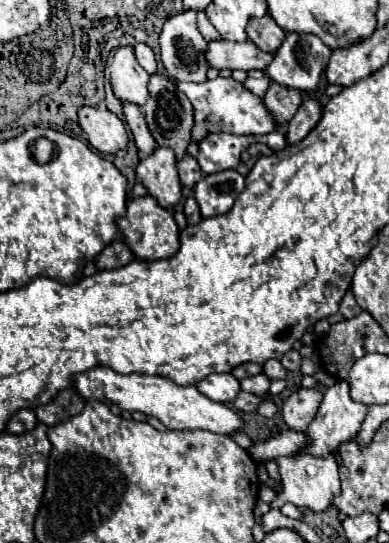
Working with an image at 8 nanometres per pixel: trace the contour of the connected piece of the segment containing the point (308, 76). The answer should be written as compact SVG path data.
M287 33L283 45L275 51L273 61L265 69L269 79L273 83L279 83L283 87L293 87L303 93L313 93L319 85L319 77L325 71L331 57L331 49L315 35L299 35L299 33Z

